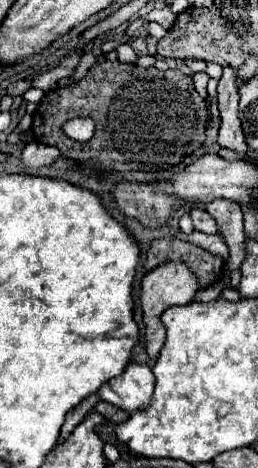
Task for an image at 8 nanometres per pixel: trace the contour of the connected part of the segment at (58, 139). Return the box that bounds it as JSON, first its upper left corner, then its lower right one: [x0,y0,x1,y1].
[33,59,209,171]

